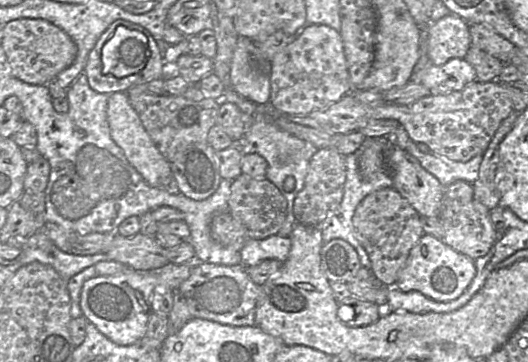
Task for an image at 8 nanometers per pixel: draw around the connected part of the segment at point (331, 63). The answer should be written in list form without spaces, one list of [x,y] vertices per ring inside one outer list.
[[[307,24],[302,31],[298,31],[294,35],[296,38],[281,52],[279,52],[271,61],[272,69],[270,75],[270,85],[271,85],[271,104],[280,112],[290,114],[290,115],[310,115],[312,112],[325,109],[330,105],[340,101],[345,95],[352,91],[352,86],[350,83],[350,75],[347,69],[347,63],[344,54],[343,43],[341,39],[340,32],[326,25],[321,24]]]

